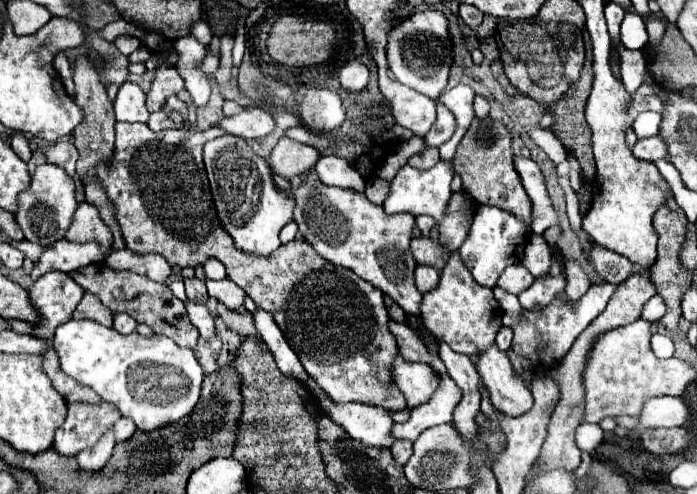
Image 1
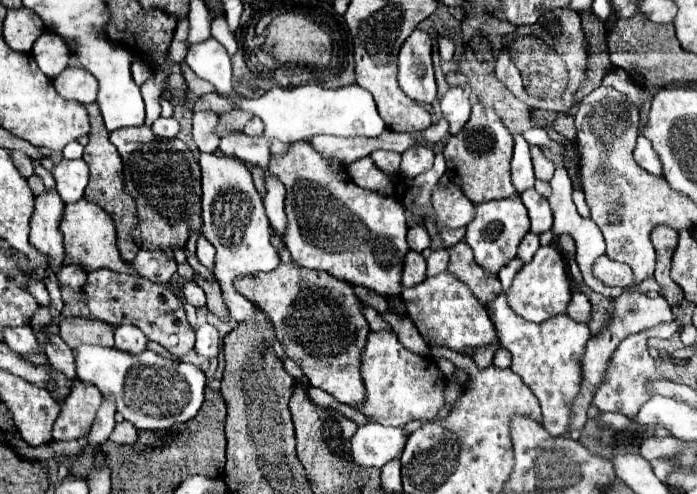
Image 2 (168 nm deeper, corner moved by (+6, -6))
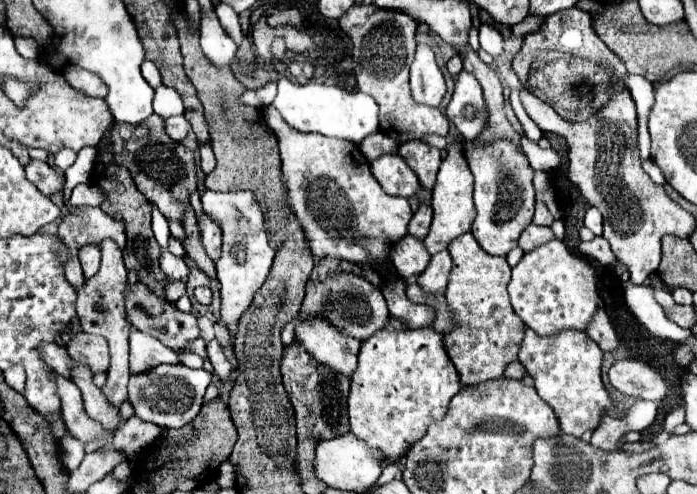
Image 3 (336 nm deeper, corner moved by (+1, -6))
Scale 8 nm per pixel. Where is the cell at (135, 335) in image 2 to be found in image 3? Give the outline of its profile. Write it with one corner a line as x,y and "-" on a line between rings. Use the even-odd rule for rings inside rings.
131,330
129,334
129,366
131,372
147,372
155,368
157,364
177,364
177,352
173,352
169,346
161,344
157,338
141,332
141,330

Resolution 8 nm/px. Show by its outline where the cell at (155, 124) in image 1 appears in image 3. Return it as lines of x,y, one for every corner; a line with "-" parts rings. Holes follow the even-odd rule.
173,116
173,118
165,120
165,130
171,140
181,142
187,136
187,132
191,130
191,124
185,120
185,116

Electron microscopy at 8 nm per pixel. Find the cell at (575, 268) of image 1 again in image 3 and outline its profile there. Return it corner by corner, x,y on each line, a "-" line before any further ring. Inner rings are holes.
597,308
595,316
593,316
591,324
587,324
585,332
589,338
593,338
601,346
601,350
615,350
617,348
617,334
615,334
615,330
609,322
609,316
605,314
603,308

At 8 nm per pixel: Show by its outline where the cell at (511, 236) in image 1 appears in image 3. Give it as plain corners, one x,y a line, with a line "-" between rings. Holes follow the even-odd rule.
499,140
491,146
473,146
465,142
465,154
469,168
475,176
475,208
477,218
473,222
473,236
479,246
493,256
507,256
521,236
521,232
533,220
535,192
533,192
533,170
523,156
521,148
515,148
511,142

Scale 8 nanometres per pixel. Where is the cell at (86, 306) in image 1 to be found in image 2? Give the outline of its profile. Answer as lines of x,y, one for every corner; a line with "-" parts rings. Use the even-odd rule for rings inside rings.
72,318
60,322
60,338
74,350
80,344
98,344
106,348
114,348
114,330
110,324
100,320

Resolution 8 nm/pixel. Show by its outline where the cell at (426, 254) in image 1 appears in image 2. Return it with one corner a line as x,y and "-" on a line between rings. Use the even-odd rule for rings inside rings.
412,226
408,230
406,240
408,240
408,246
412,250
416,250
416,252
422,252
422,250
430,248
430,236
428,236
428,232
426,232
424,226

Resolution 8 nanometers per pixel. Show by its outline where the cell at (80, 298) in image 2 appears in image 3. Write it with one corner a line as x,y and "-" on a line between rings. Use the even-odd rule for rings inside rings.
105,240
101,244
101,270
97,272
97,276
89,278
79,290
77,290
77,300
75,300
75,308
77,308
77,316
81,320
81,328
85,332
91,334
101,334
107,338
109,342
109,350
111,350
111,366
107,370
107,384
101,388
103,394
107,396
107,402
111,402
115,408
119,408
125,398
127,398
127,382
129,382
129,332
131,332
131,324
125,320
125,300
123,300
123,292
127,288
127,268
123,264
123,256
121,250
117,248
115,242

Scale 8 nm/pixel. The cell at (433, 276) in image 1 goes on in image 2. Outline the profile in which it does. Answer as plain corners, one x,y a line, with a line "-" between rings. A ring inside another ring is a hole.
408,252
404,258
404,270
402,270
402,286
414,286
420,284
426,278
426,258
420,252

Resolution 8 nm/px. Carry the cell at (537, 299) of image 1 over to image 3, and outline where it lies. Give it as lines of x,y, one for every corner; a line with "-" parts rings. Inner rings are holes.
551,240
521,258
521,262
513,268
509,298
515,314
541,336
555,334
563,328
585,330
601,304
595,270
587,264
587,260
571,254
561,240

